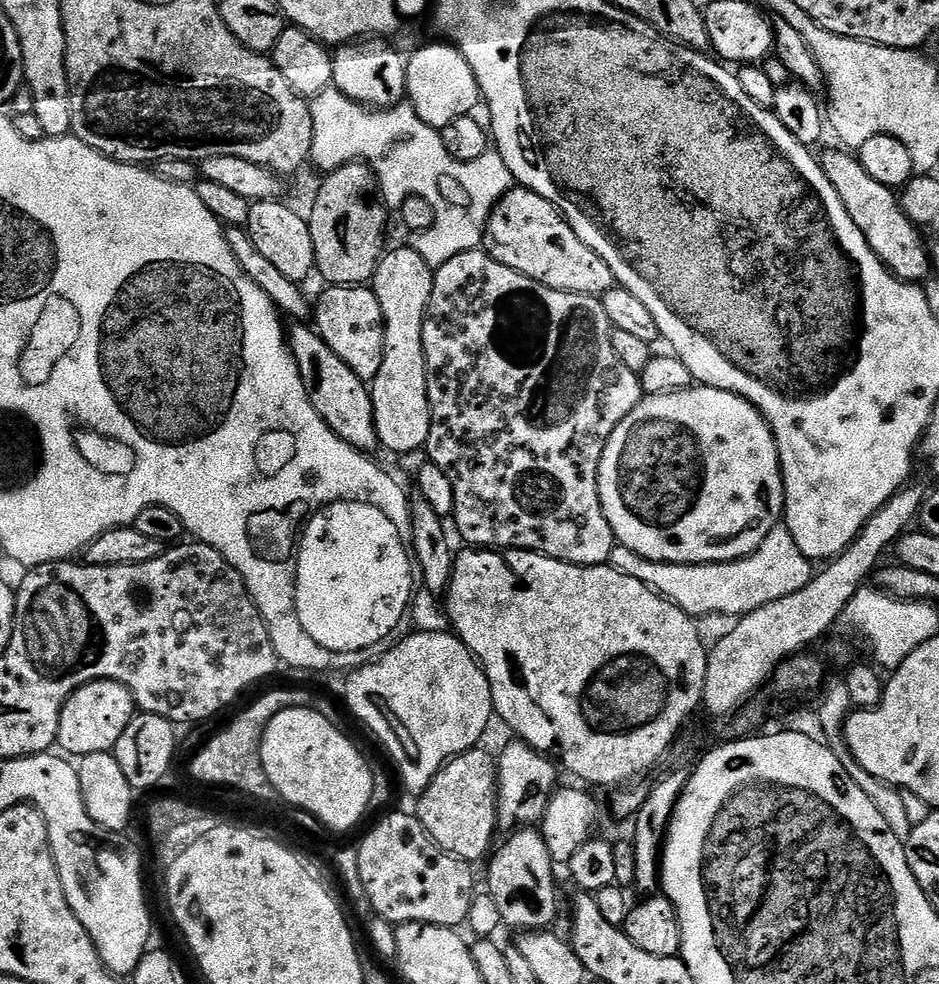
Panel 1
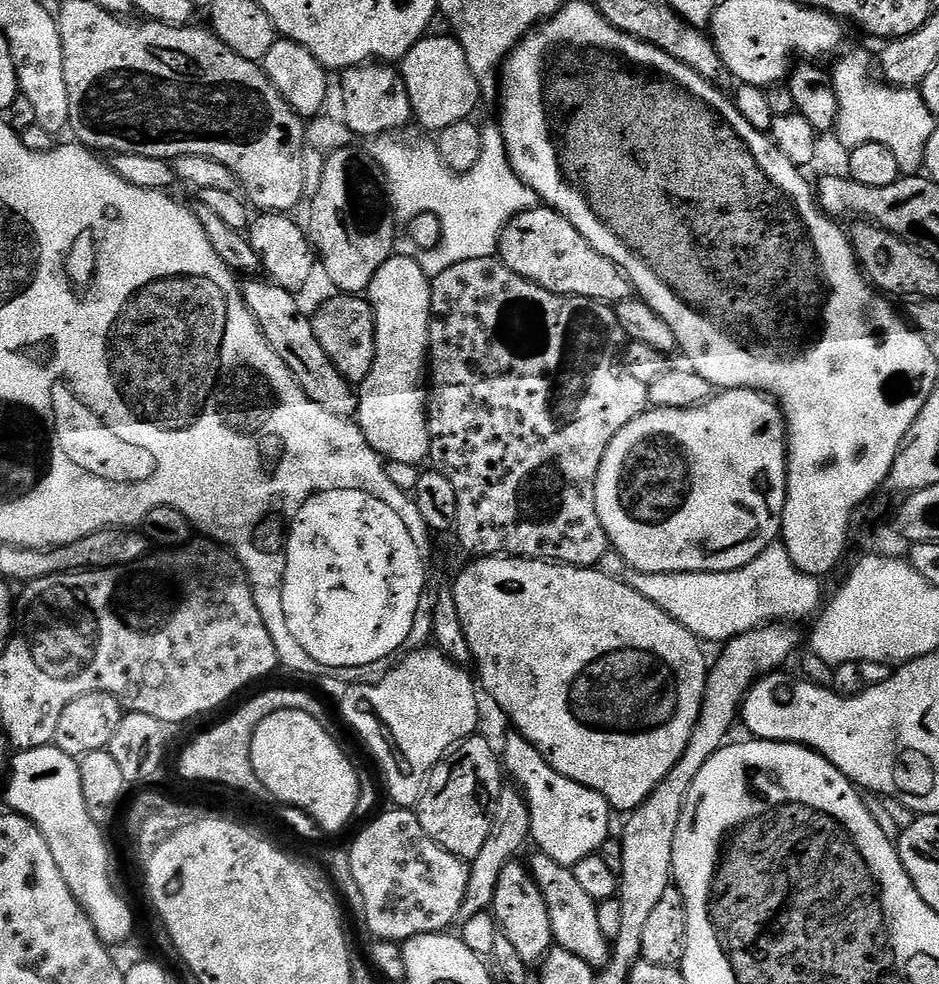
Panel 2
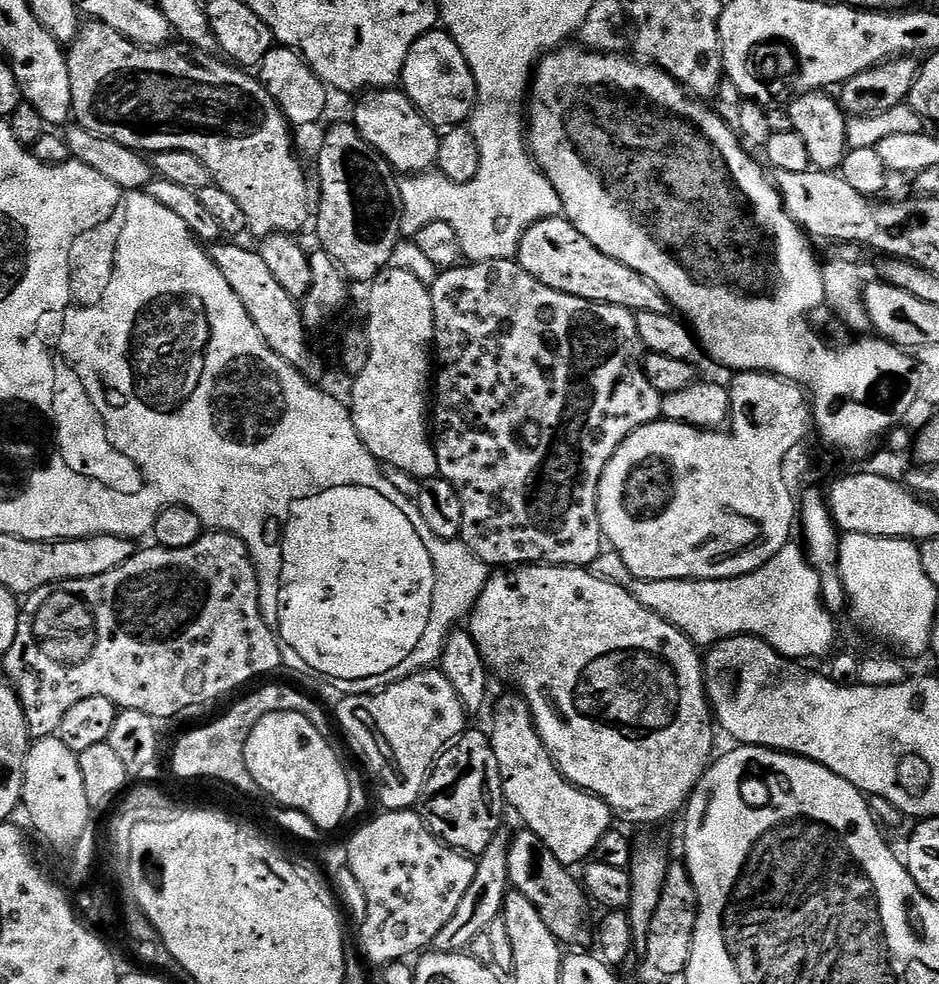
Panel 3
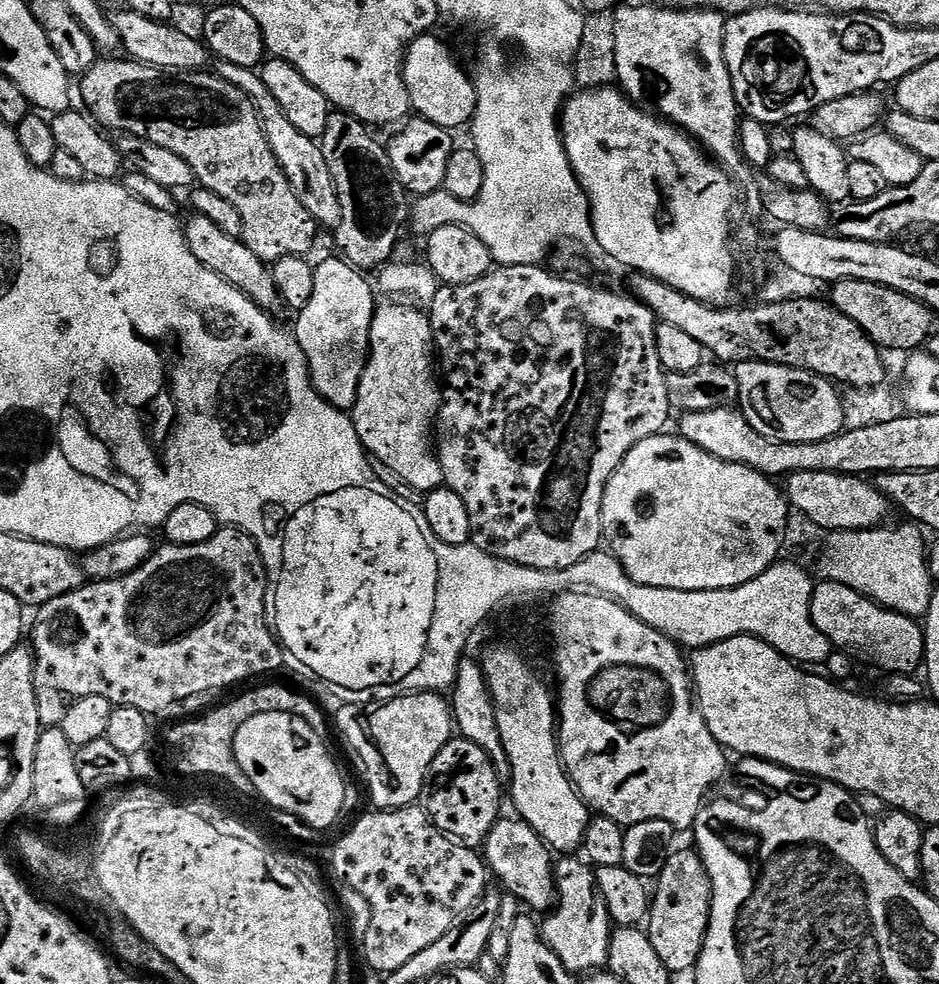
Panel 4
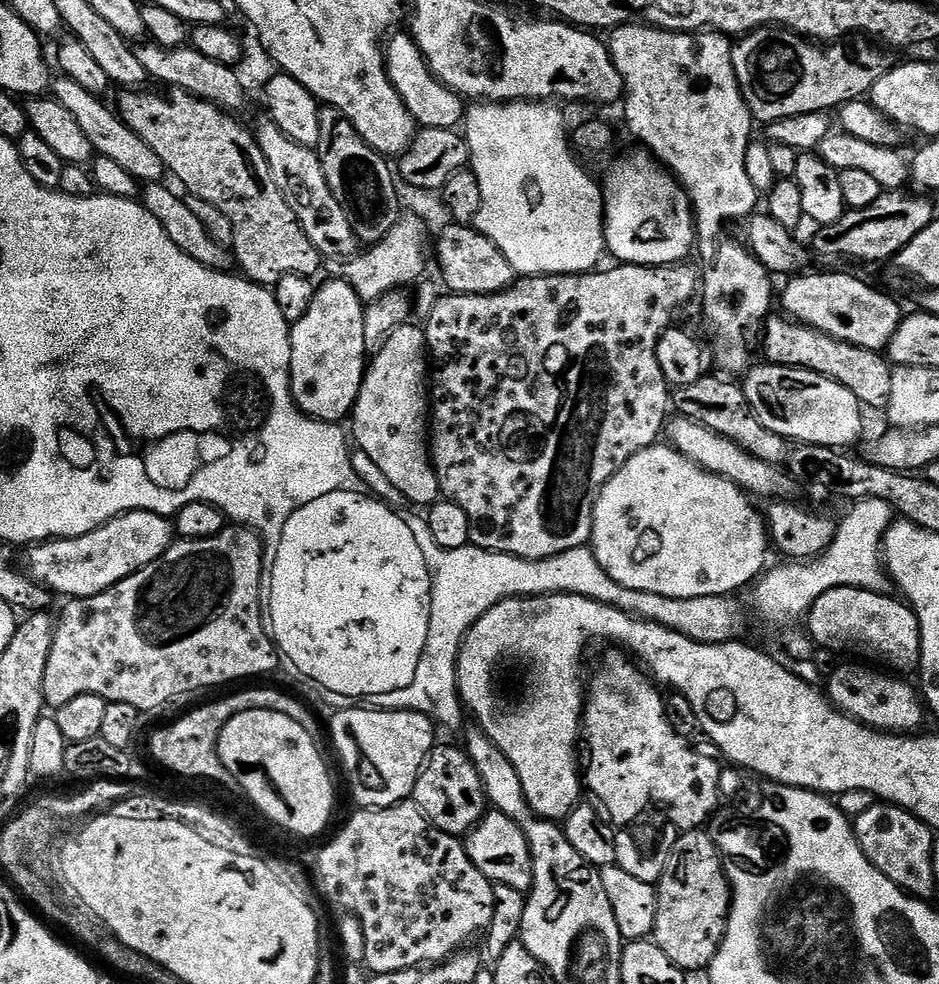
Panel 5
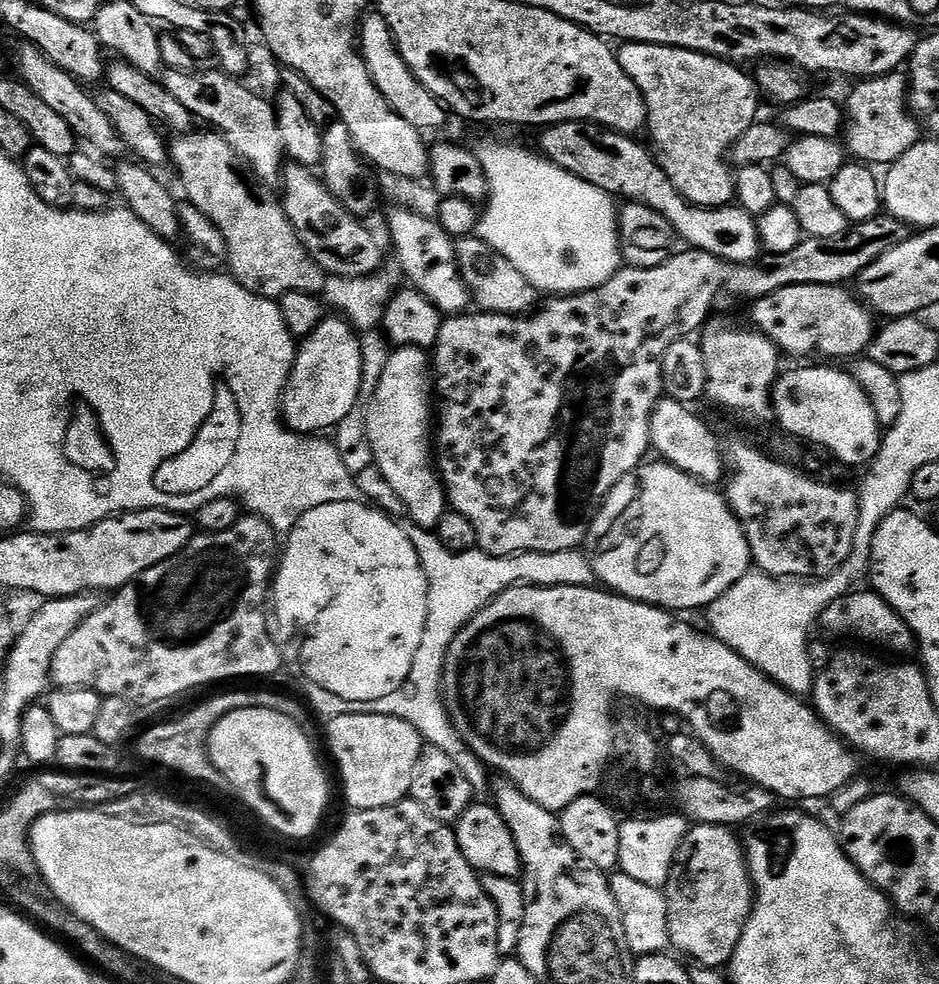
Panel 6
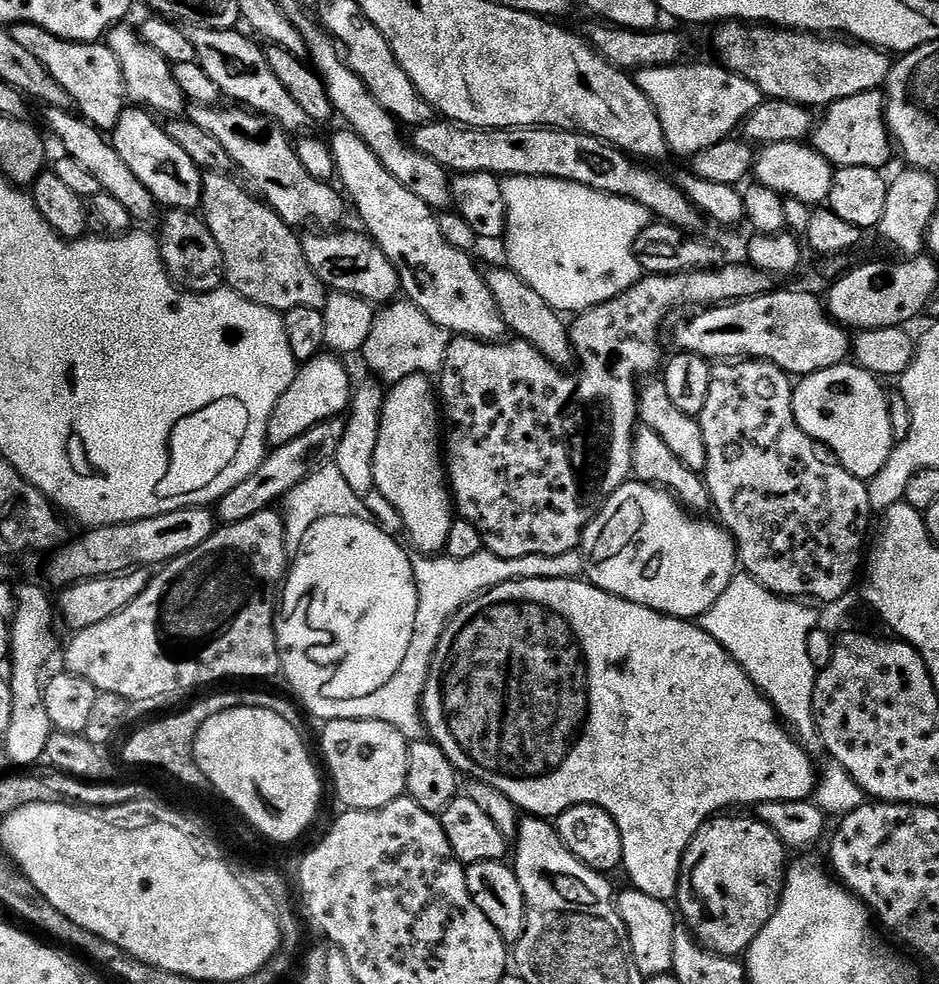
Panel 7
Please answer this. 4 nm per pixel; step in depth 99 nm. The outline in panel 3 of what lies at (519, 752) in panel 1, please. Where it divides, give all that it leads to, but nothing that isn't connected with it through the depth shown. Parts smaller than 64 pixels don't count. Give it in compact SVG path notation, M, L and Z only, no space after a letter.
M498 834L486 846L486 850L476 860L476 873L474 882L466 889L458 910L454 910L454 918L442 926L442 930L434 941L435 951L438 952L464 952L468 944L474 943L492 927L492 921L501 919L504 911L504 899L509 894L510 862L508 861L509 837Z

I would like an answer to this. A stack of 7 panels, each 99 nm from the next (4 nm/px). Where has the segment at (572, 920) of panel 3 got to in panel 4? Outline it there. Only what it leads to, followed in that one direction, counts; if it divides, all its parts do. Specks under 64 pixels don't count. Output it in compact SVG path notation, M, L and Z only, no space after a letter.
M511 819L497 820L488 837L484 839L482 845L484 862L488 865L489 873L495 879L496 876L500 879L499 887L509 897L515 898L521 905L529 904L533 908L533 910L531 909L533 913L547 913L556 902L554 853L525 820Z

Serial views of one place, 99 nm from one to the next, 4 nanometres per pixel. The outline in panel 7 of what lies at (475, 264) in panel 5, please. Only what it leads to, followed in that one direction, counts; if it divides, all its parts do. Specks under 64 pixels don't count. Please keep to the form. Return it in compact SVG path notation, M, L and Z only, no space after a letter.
M507 266L487 269L486 279L490 294L494 294L494 302L500 308L500 317L504 319L505 329L513 337L534 346L557 368L567 369L573 363L574 353L570 339L570 328L567 323L563 324L560 321L563 320L561 313L553 310L536 291L530 290L530 286L525 280L521 276L517 276Z

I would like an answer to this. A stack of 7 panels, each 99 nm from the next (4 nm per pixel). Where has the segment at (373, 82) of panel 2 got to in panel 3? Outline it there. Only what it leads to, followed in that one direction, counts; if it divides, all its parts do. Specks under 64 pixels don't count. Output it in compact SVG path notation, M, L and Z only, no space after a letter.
M368 90L357 100L360 100L354 117L357 130L374 150L387 158L397 173L423 174L436 168L441 133L428 123L403 90Z

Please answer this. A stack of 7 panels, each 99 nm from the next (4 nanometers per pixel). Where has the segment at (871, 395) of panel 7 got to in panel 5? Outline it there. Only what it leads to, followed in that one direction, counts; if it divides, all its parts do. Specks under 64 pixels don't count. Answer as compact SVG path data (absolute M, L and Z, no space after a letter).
M771 362L765 365L765 368L753 367L743 377L742 387L758 422L762 422L766 430L791 440L801 440L804 444L825 444L841 450L851 449L851 444L859 438L860 431L864 428L864 416L860 413L862 411L860 400L854 398L854 394L850 394L846 386L805 368L784 368L781 364Z

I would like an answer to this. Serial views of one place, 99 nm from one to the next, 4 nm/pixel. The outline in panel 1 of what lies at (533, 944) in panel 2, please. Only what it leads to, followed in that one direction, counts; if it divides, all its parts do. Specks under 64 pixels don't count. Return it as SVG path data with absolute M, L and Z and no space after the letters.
M521 826L509 836L512 837L501 848L499 845L487 861L486 892L498 904L507 927L520 928L516 930L524 932L551 929L556 920L556 876L552 873L554 861L544 841L543 831L532 826Z

